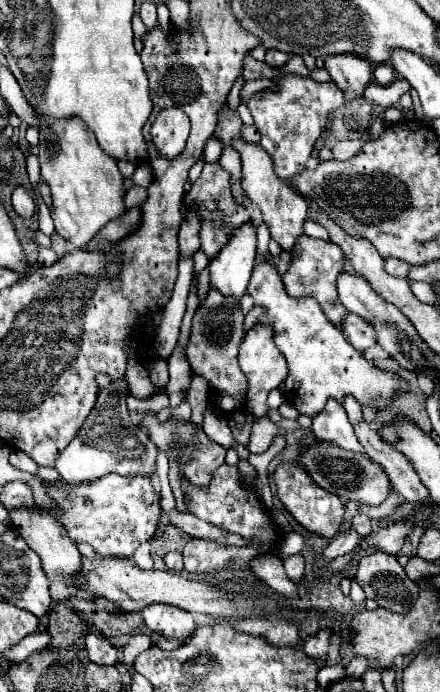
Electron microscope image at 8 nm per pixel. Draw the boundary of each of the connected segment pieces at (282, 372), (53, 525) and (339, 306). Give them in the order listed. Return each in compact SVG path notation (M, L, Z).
M255 323L253 329L247 331L241 349L239 349L239 365L241 371L247 375L249 379L249 391L247 391L247 409L259 419L263 415L267 415L269 407L267 407L267 393L275 387L279 387L285 377L287 377L287 363L285 357L277 351L275 343L273 343L273 329L265 323Z
M21 507L17 511L11 511L11 521L15 525L15 531L25 539L25 543L29 543L29 547L39 555L41 559L41 567L47 573L49 581L61 581L69 587L69 593L75 595L79 589L79 579L77 575L81 573L81 553L77 549L77 545L67 537L65 527L61 527L51 515L47 515L41 509L27 509Z
M301 235L293 247L293 263L289 265L287 273L283 275L283 283L291 297L317 299L317 303L321 305L325 315L331 319L331 323L335 327L341 327L345 313L349 313L337 297L337 275L341 275L341 271L345 271L345 255L339 245Z

